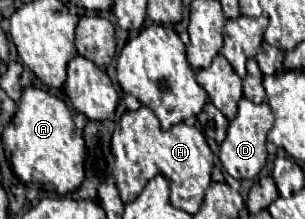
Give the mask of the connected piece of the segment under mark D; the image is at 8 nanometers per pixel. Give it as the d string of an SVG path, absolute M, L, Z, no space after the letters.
M242 97L238 103L238 115L230 121L228 133L224 143L220 145L220 161L224 169L234 177L234 179L252 179L256 177L262 167L266 165L266 135L274 125L274 113L268 103L252 103L250 99Z

